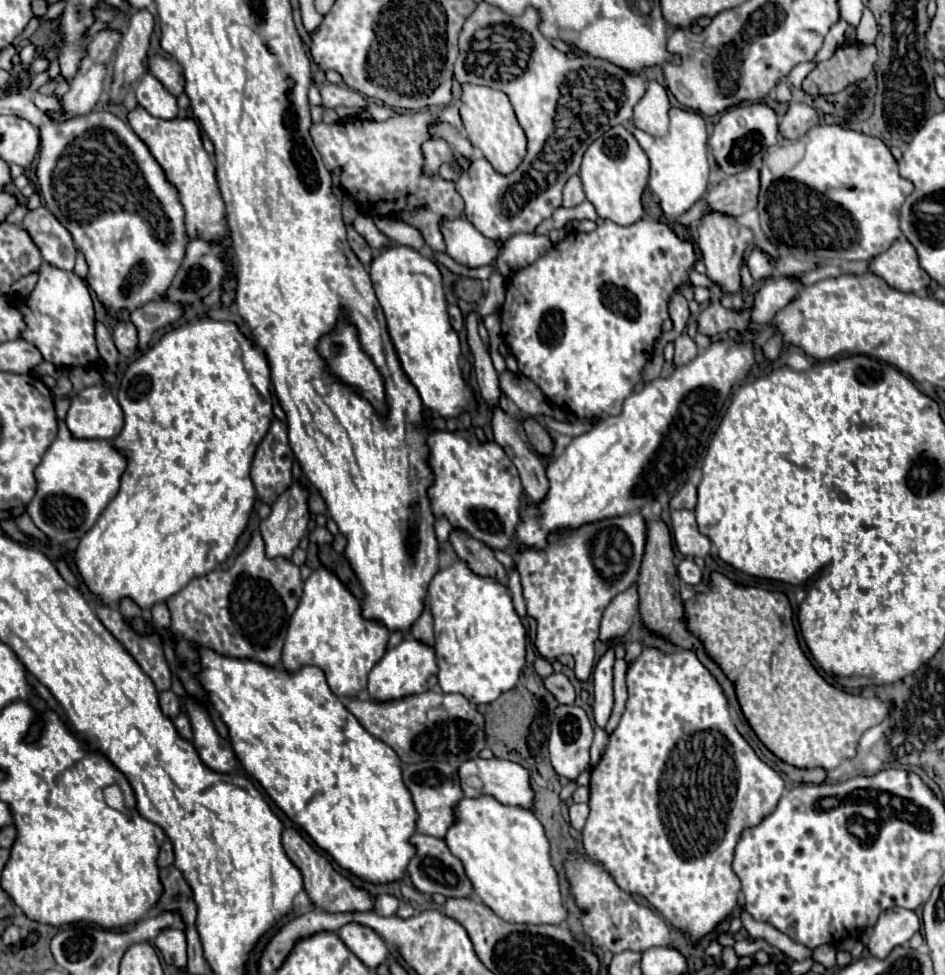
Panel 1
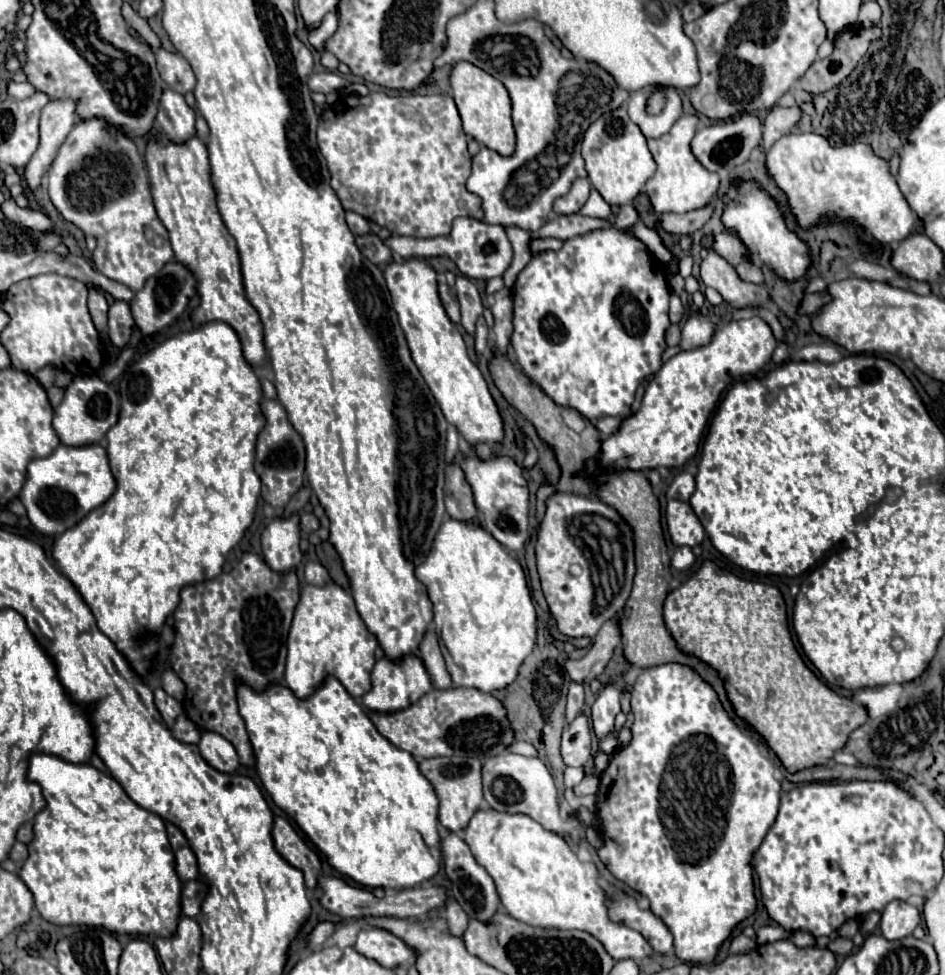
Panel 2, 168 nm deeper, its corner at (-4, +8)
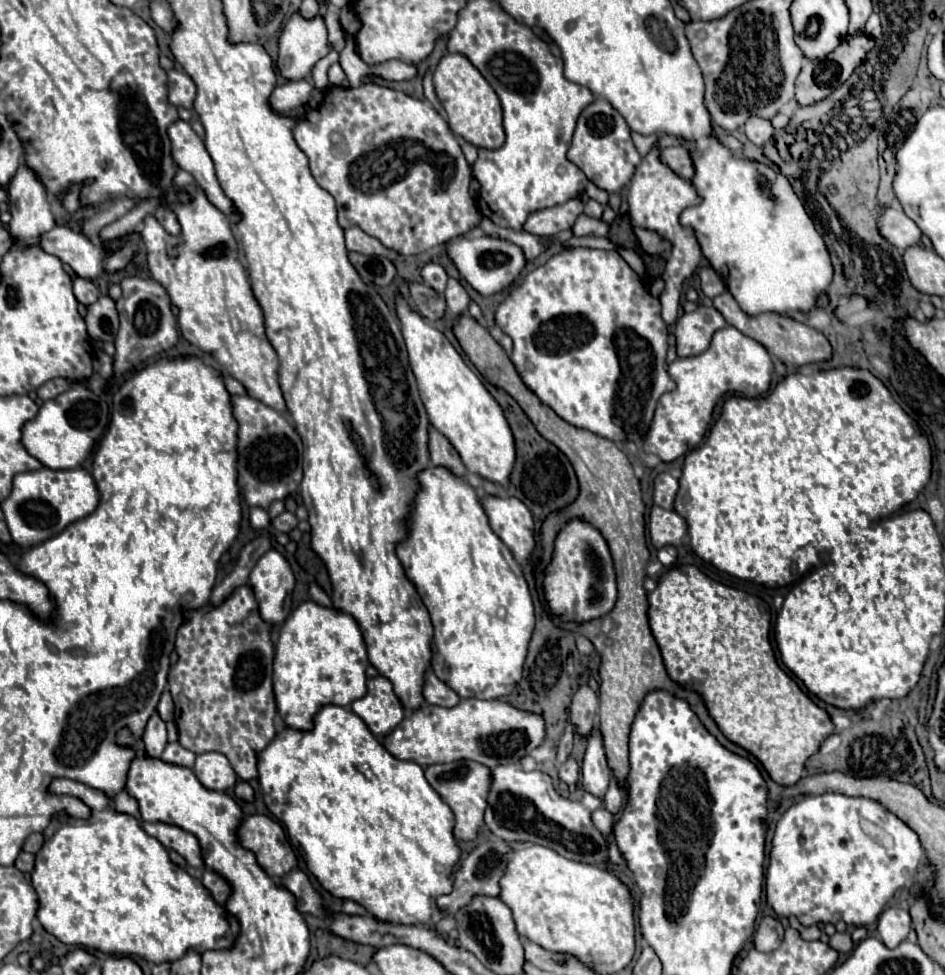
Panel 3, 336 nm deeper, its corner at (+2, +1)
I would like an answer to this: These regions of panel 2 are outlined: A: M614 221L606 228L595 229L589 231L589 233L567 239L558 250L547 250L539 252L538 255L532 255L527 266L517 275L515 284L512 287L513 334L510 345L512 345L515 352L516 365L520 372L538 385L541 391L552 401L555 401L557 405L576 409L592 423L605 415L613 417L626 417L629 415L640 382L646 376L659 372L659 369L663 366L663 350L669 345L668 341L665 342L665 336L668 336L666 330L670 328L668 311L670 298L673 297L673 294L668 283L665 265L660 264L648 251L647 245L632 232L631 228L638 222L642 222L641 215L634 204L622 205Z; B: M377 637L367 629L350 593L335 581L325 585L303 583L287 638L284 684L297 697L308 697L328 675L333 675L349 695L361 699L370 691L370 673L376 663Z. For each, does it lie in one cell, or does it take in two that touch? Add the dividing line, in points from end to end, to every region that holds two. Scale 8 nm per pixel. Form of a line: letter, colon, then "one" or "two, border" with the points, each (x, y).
A: one
B: one

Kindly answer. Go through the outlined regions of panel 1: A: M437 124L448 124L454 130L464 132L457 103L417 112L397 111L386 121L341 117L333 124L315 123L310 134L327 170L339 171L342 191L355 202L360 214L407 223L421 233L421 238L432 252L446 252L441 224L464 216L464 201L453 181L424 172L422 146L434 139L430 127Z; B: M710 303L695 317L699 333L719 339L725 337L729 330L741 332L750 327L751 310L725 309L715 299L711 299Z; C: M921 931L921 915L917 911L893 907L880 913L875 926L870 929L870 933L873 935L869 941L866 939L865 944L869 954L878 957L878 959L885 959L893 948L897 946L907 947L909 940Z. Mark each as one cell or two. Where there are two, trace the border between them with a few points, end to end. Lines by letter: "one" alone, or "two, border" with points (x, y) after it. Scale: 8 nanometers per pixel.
A: one
B: one
C: one

